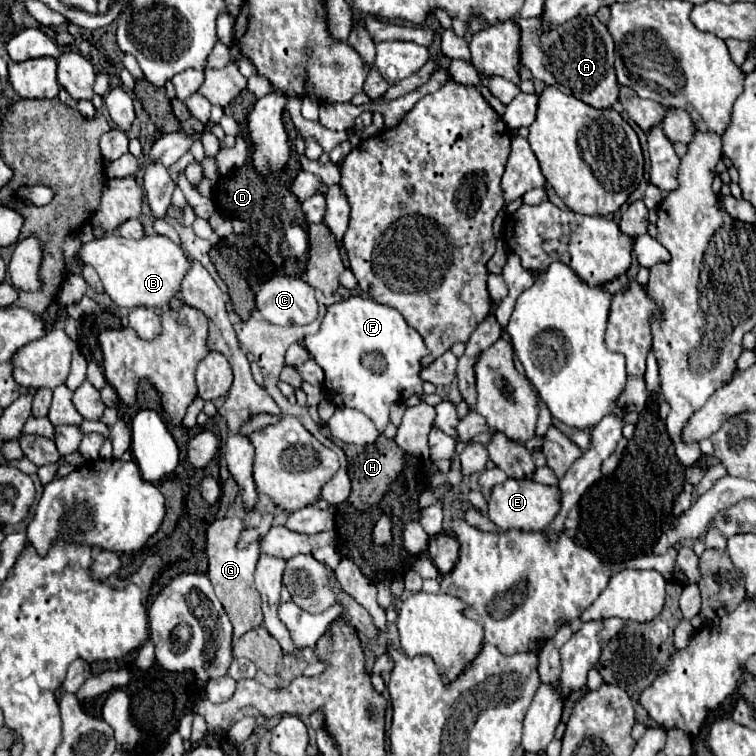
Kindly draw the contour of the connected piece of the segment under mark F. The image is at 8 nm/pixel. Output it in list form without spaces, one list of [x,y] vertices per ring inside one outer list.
[[[350,296],[348,300],[342,300],[338,304],[332,304],[322,318],[322,326],[314,336],[304,338],[304,348],[310,352],[310,356],[322,366],[326,380],[326,398],[334,406],[346,406],[362,412],[368,416],[378,432],[384,432],[388,426],[388,410],[394,402],[404,402],[412,394],[422,396],[422,384],[424,380],[420,378],[422,372],[422,358],[428,354],[422,336],[406,324],[402,314],[386,304],[378,304],[372,298],[360,298],[360,296]]]

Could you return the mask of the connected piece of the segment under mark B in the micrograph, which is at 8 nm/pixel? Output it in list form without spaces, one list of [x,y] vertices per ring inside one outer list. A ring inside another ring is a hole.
[[[120,234],[100,236],[82,244],[76,252],[76,258],[82,266],[92,266],[112,302],[126,308],[170,304],[170,300],[176,298],[188,266],[188,256],[184,250],[166,236],[144,236],[140,240],[128,240]]]

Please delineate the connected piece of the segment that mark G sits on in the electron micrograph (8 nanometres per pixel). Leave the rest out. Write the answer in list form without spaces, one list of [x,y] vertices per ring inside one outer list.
[[[222,518],[210,524],[208,540],[206,540],[206,554],[208,554],[208,578],[216,590],[218,600],[222,602],[232,626],[234,626],[234,640],[246,634],[252,628],[262,624],[262,610],[258,590],[254,586],[254,570],[260,556],[258,542],[248,546],[246,550],[236,548],[238,536],[244,530],[244,524],[238,518]]]

